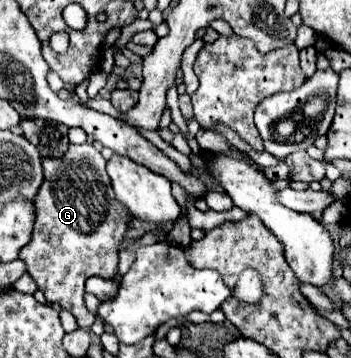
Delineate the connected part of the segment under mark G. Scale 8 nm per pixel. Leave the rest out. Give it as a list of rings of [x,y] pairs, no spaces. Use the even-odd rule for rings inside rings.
[[[71,145],[61,159],[43,159],[45,181],[35,199],[35,227],[31,241],[21,249],[19,259],[27,263],[27,273],[35,279],[39,291],[49,303],[59,303],[65,311],[73,313],[81,329],[89,329],[95,323],[96,315],[87,311],[83,303],[85,281],[93,275],[103,279],[113,279],[117,273],[117,245],[123,241],[127,231],[127,209],[115,201],[109,175],[105,171],[103,155],[91,145]],[[85,169],[101,169],[103,173],[81,173]]]

